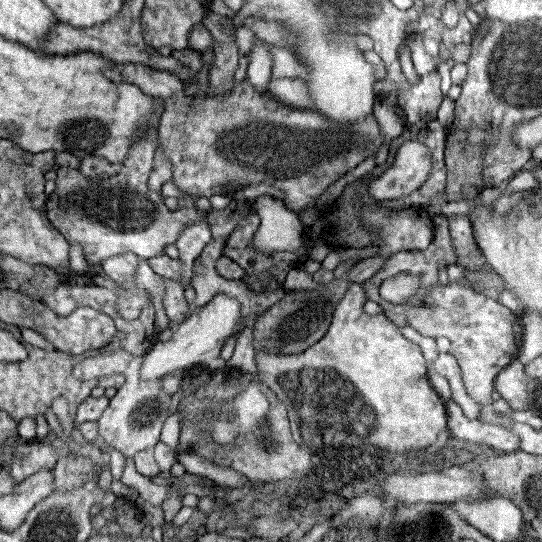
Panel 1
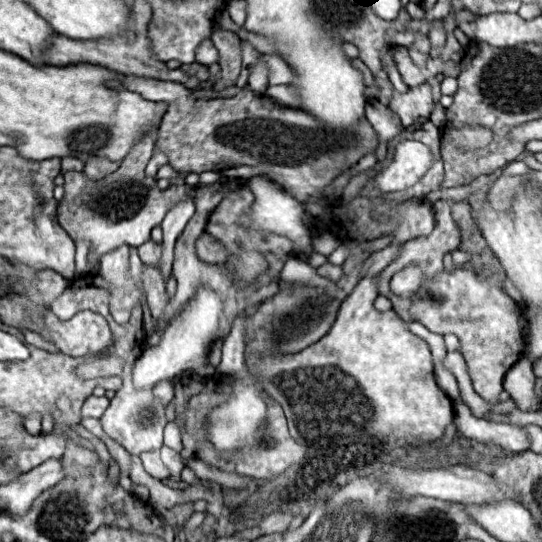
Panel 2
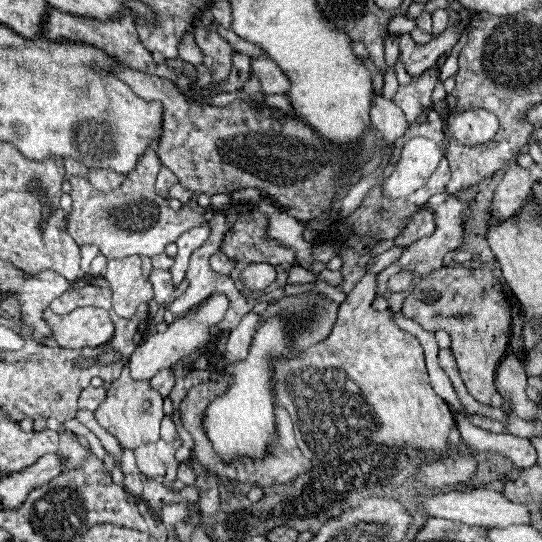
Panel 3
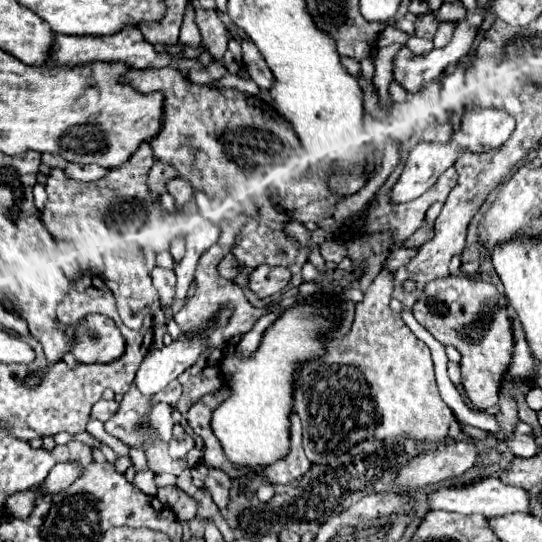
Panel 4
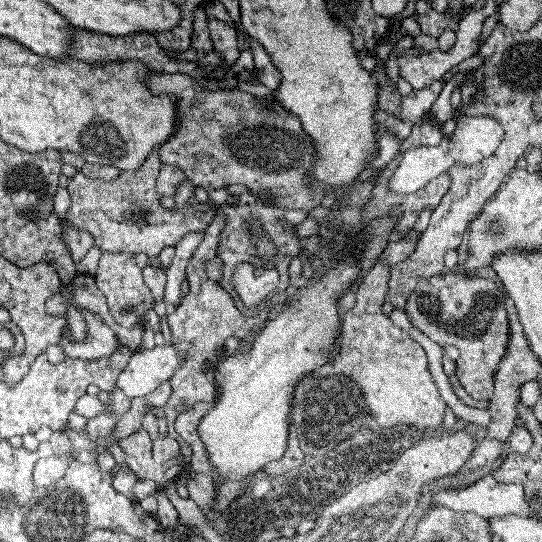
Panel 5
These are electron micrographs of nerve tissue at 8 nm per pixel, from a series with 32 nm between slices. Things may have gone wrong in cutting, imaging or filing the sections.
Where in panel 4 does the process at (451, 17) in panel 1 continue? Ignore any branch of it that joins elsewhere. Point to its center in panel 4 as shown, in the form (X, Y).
(444, 34)

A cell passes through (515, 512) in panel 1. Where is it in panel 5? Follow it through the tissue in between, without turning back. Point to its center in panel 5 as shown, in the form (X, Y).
(538, 540)

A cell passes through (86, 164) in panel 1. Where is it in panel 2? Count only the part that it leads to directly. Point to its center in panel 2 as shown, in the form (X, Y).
(99, 168)

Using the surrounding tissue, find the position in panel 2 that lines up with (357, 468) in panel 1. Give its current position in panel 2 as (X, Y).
(352, 456)

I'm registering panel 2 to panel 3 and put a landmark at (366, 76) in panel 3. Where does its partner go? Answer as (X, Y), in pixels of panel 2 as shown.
(361, 78)

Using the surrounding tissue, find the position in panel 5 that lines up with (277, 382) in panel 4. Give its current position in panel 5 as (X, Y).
(270, 390)

